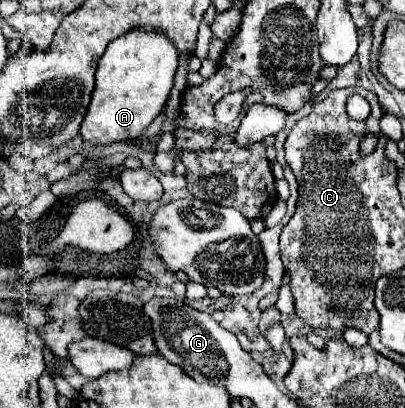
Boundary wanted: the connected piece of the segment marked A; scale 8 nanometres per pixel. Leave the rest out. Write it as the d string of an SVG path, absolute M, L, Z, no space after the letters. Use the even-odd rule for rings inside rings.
M139 29L111 41L99 61L95 89L79 135L95 145L109 145L115 141L141 137L151 121L163 111L173 87L177 65L179 53L175 53L171 41L167 41L167 37L161 33L147 33L145 29Z

